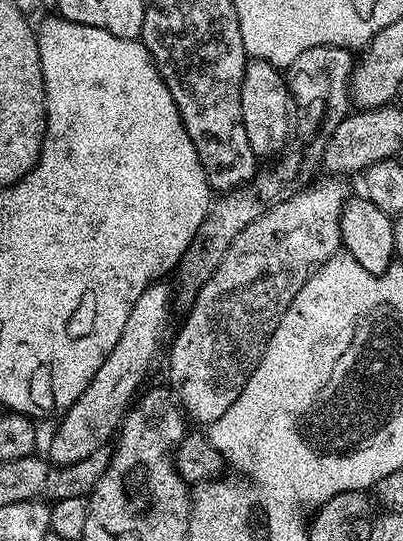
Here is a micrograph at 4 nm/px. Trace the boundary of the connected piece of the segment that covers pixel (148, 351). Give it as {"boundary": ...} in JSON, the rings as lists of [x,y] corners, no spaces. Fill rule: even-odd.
{"boundary":[[[156,281],[150,287],[137,297],[137,305],[133,305],[133,313],[129,313],[129,321],[125,321],[125,333],[121,333],[121,341],[113,345],[113,353],[105,357],[101,369],[89,381],[85,387],[85,393],[73,401],[73,405],[68,411],[62,412],[59,428],[55,431],[55,436],[48,445],[46,454],[49,456],[51,463],[56,467],[73,466],[77,461],[84,461],[88,456],[100,449],[101,446],[110,444],[116,438],[117,432],[123,426],[124,419],[127,418],[129,408],[136,402],[141,388],[144,386],[143,378],[151,371],[151,366],[155,363],[155,358],[159,355],[159,350],[164,350],[165,340],[168,338],[167,326],[171,323],[171,307],[173,308],[173,291],[172,288],[166,287],[166,282]]]}

